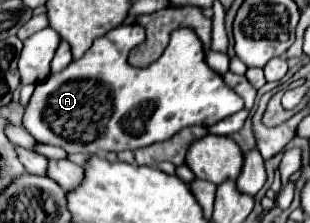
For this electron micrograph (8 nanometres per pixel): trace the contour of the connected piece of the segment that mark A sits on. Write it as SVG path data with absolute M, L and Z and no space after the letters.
M120 25L118 29L112 29L110 33L94 41L94 45L88 49L88 53L84 53L82 59L72 61L64 71L52 73L46 81L38 83L24 113L24 127L28 129L28 133L40 143L62 147L66 153L118 153L124 149L134 151L140 147L148 147L150 143L166 141L184 127L212 127L222 117L228 117L244 107L242 97L238 97L238 93L234 93L224 83L224 79L206 65L202 41L192 29L182 27L174 31L170 35L168 47L152 65L142 69L132 67L128 63L128 55L134 47L144 43L145 39L142 25Z

